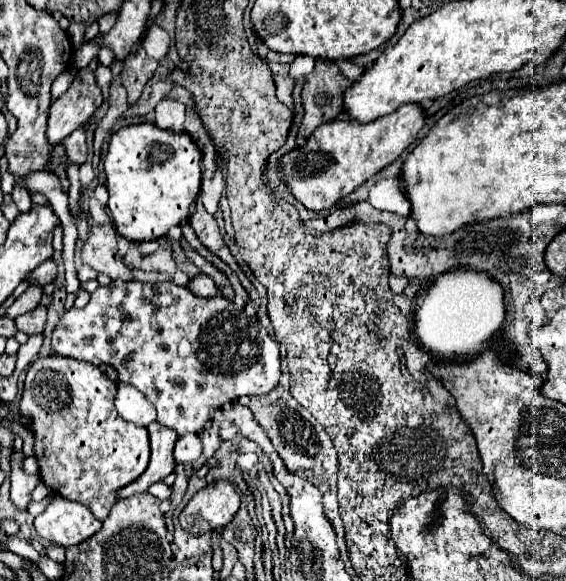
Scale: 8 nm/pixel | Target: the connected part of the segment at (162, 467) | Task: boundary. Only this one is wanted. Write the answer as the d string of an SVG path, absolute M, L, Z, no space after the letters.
M153 421L147 425L149 437L151 437L151 461L147 471L133 483L129 483L129 487L123 487L119 491L119 497L129 497L129 495L137 495L149 489L149 485L163 481L175 467L173 461L173 447L175 441L179 439L177 433L173 433L173 429L165 429L165 425Z

